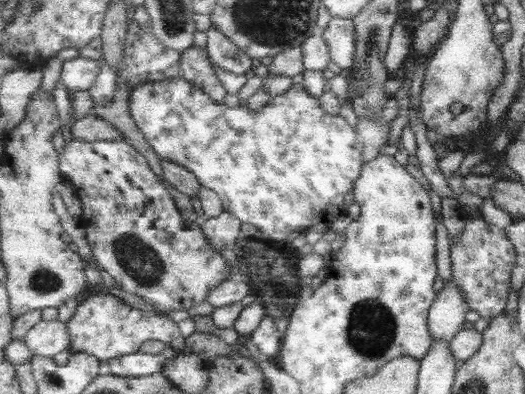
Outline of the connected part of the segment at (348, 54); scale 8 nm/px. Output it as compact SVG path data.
M333 18L323 37L331 50L331 60L344 73L353 69L356 63L357 33L354 20Z

